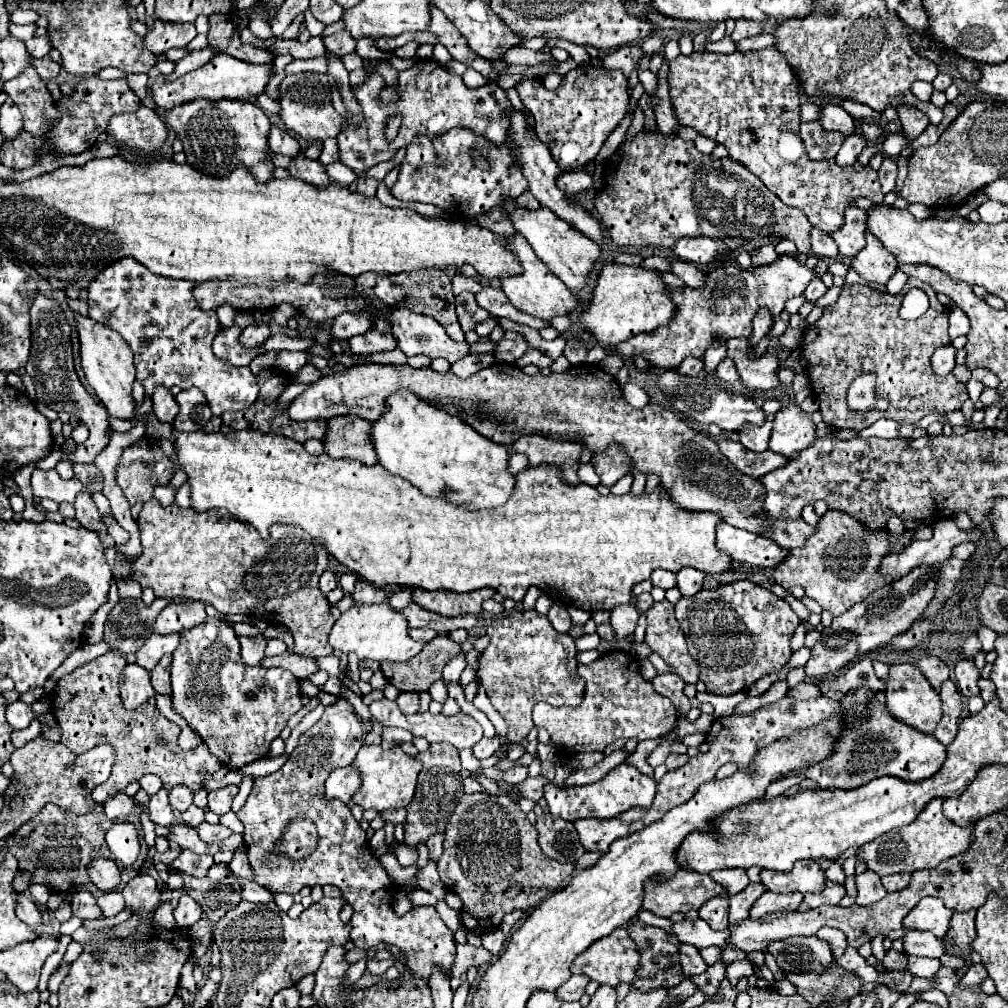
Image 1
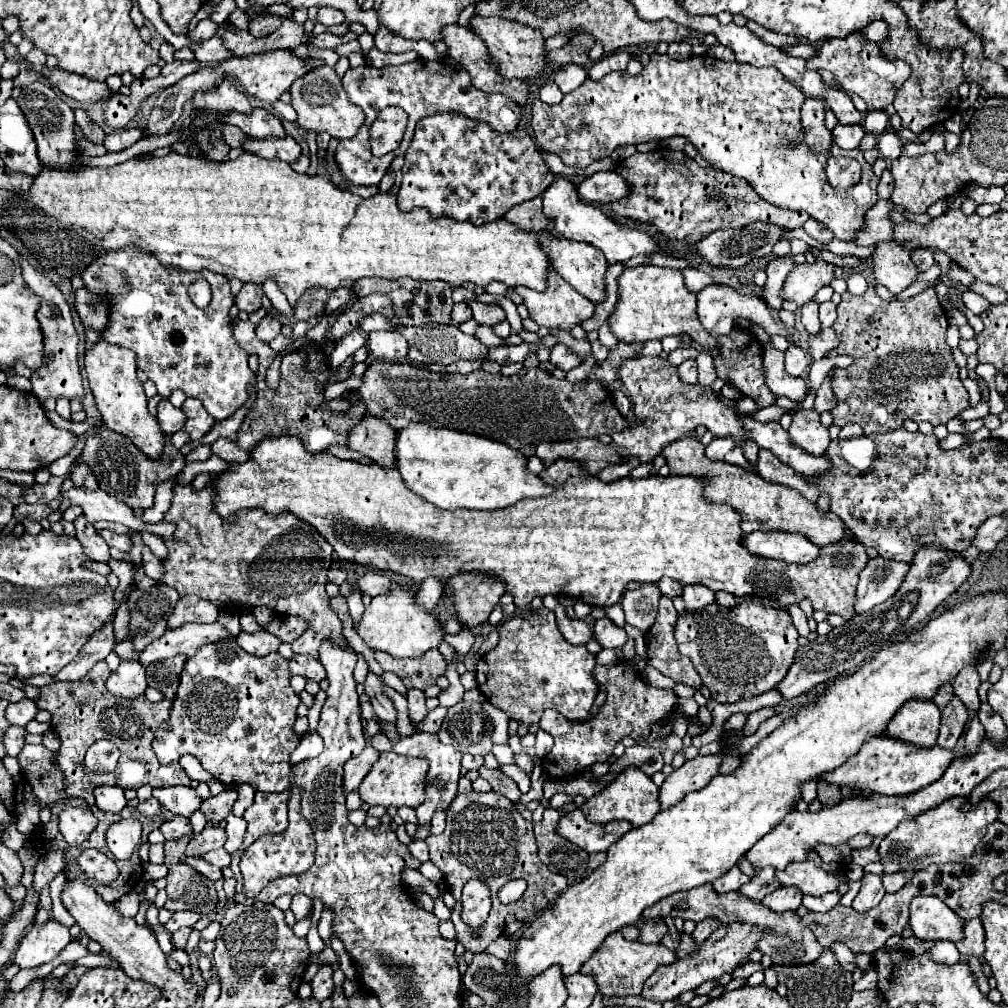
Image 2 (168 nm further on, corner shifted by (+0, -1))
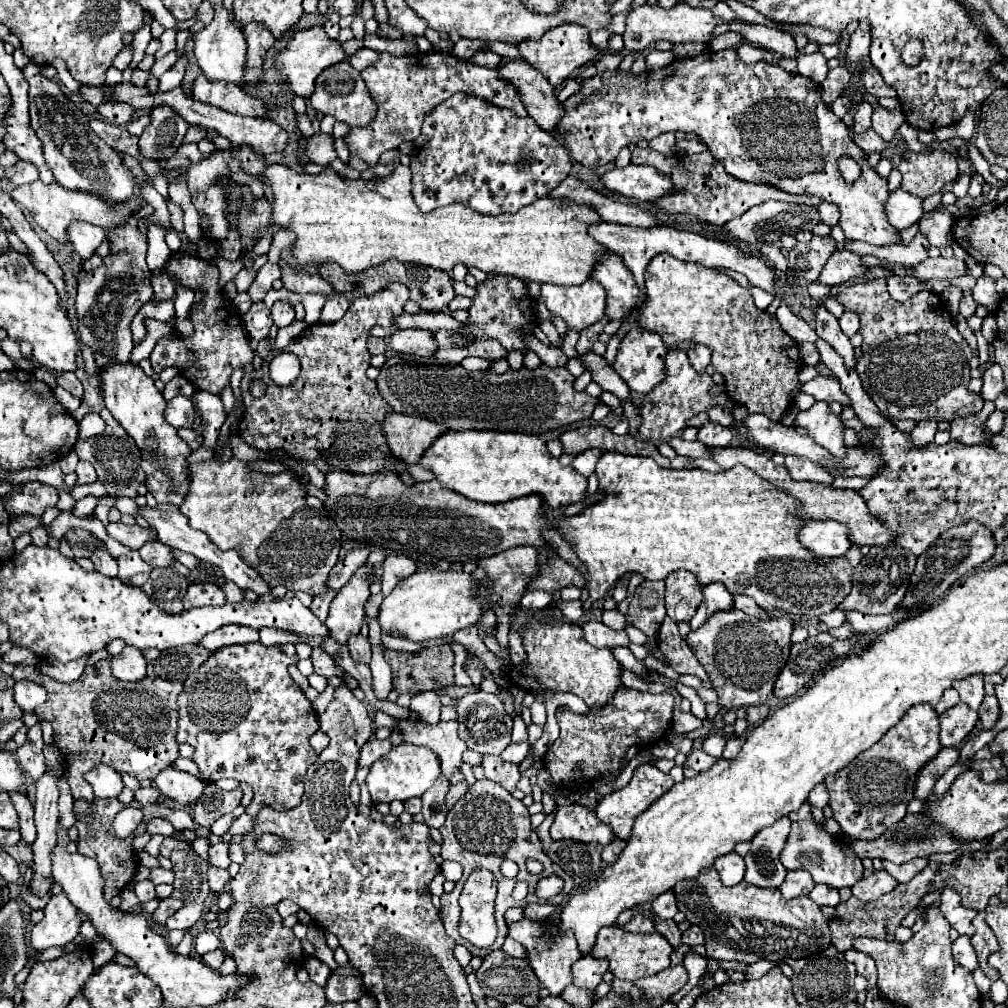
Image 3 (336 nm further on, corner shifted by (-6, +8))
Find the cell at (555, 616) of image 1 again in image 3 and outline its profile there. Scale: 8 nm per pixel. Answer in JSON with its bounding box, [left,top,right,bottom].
[582,622,628,648]

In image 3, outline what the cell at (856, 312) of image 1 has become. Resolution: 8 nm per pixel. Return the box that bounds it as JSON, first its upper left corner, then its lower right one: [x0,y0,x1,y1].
[836,278,984,422]

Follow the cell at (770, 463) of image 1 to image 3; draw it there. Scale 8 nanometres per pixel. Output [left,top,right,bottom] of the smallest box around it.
[698,422,734,446]

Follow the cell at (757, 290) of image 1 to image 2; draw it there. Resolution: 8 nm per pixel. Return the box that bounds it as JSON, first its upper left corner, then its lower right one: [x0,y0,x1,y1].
[782,259,834,305]

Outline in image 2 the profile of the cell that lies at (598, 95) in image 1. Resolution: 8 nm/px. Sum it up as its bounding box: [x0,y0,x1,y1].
[532,53,878,243]

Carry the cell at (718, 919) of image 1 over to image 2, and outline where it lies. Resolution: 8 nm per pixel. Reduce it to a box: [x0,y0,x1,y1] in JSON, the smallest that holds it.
[692,919,718,945]

